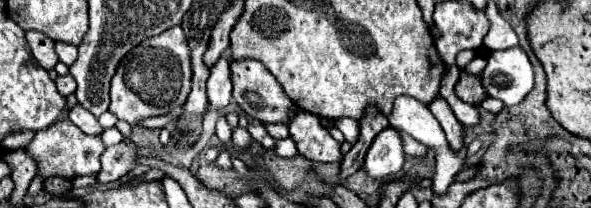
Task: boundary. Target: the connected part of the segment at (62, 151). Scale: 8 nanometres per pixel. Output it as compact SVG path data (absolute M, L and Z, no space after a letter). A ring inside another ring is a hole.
M69 118L51 124L51 128L43 128L35 132L33 140L25 148L25 152L33 160L37 160L35 178L41 178L41 180L47 180L51 176L61 176L65 180L73 180L77 176L95 176L101 168L99 156L103 154L103 150L105 146L103 146L101 136L83 134L79 128L75 128L75 124L71 124Z

